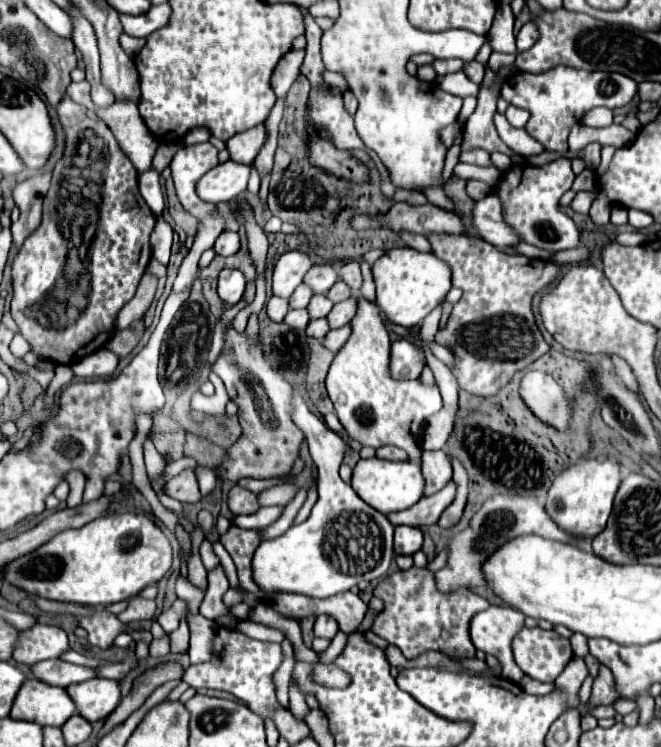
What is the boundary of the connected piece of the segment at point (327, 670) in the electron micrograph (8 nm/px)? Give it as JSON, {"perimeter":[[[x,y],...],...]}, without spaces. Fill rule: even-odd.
{"perimeter":[[[318,663],[316,669],[314,669],[314,679],[318,683],[322,683],[322,685],[328,685],[328,687],[346,687],[350,677],[344,671],[340,671],[338,667],[334,667],[334,665]]]}

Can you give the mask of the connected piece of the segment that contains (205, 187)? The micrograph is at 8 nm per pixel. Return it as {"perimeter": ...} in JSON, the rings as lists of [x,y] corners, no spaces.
{"perimeter":[[[226,161],[216,165],[200,183],[196,185],[196,191],[200,191],[200,197],[210,203],[222,203],[232,201],[240,193],[246,191],[248,179],[250,179],[250,165]]]}

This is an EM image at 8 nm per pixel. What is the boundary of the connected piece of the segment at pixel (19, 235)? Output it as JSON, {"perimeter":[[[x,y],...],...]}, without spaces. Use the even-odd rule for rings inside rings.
{"perimeter":[[[42,173],[36,177],[26,179],[14,189],[14,201],[20,209],[20,219],[18,223],[12,225],[12,237],[14,237],[14,247],[20,249],[26,237],[36,231],[42,219],[42,199],[50,187],[50,177],[52,173]]]}

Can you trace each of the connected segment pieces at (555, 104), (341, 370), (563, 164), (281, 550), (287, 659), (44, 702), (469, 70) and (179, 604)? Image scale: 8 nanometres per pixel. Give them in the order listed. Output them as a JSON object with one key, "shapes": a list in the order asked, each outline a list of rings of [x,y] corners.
{"shapes":[[[[566,65],[552,67],[544,73],[522,73],[518,71],[504,83],[502,99],[508,105],[522,107],[530,111],[528,133],[540,141],[545,150],[563,152],[568,149],[568,127],[582,119],[586,111],[592,107],[624,107],[636,95],[636,81],[628,79],[620,73],[606,73],[606,71],[584,71]]],[[[360,299],[360,311],[356,311],[356,319],[352,319],[350,325],[352,335],[336,353],[326,377],[326,389],[342,427],[350,439],[364,447],[378,449],[394,445],[404,449],[410,459],[420,459],[420,431],[426,419],[442,407],[438,387],[426,385],[420,379],[400,381],[390,375],[390,337],[382,323],[378,305]]],[[[558,157],[542,167],[514,163],[500,175],[494,193],[500,197],[504,221],[520,235],[522,243],[530,243],[546,251],[562,251],[574,249],[580,241],[580,231],[576,223],[560,209],[560,197],[572,187],[572,183],[574,171],[570,167],[570,159]]],[[[292,387],[292,421],[304,433],[312,461],[318,467],[320,497],[304,523],[292,525],[284,535],[260,543],[252,559],[256,583],[260,583],[264,591],[292,591],[324,599],[350,591],[360,581],[384,577],[394,559],[394,525],[386,515],[366,505],[356,491],[340,479],[338,469],[344,457],[344,441],[308,409],[298,387]]],[[[284,639],[282,641],[282,649],[284,649],[284,663],[282,667],[276,671],[274,675],[274,683],[276,685],[276,693],[278,693],[278,701],[284,705],[286,709],[290,707],[289,701],[289,682],[290,682],[290,671],[294,667],[294,649],[292,649],[292,641]]],[[[28,679],[20,687],[16,707],[12,707],[14,719],[32,719],[40,725],[62,727],[76,713],[76,705],[62,687],[52,687],[38,679]]],[[[476,59],[474,61],[468,61],[466,65],[464,65],[464,71],[466,71],[466,75],[470,77],[471,81],[474,81],[474,83],[482,83],[482,79],[484,79],[485,76],[485,68],[482,63],[478,63]]],[[[176,601],[168,611],[164,611],[160,617],[158,617],[158,623],[162,625],[162,629],[166,633],[172,633],[176,627],[178,627],[178,621],[180,621],[180,615],[186,613],[186,607],[184,607],[184,601]]]]}

